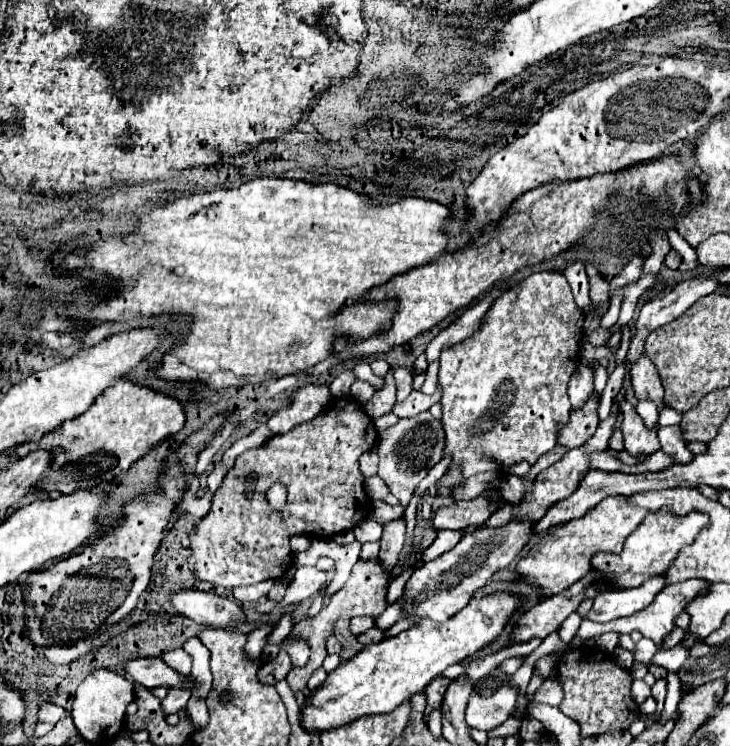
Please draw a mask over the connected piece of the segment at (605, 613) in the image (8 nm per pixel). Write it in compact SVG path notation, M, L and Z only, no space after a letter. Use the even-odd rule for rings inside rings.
M654 576L634 590L604 590L594 598L586 618L592 622L610 622L616 618L632 616L634 612L646 608L662 588L664 576Z

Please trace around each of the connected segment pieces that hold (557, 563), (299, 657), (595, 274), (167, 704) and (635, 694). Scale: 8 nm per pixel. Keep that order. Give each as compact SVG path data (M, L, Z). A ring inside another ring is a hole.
M608 496L606 500L598 502L594 510L586 512L586 516L550 528L540 544L532 546L530 552L518 560L516 572L524 582L538 588L542 596L564 592L590 572L590 558L596 552L622 552L626 536L638 528L646 514L648 512L644 508L630 504L626 496Z
M286 636L286 638L280 642L280 646L286 648L286 652L288 652L288 656L290 656L290 660L292 660L294 666L304 666L304 664L308 662L310 646L308 646L308 642L306 642L304 638L294 640L294 638Z
M584 264L586 266L586 274L590 278L590 298L595 304L605 303L608 300L608 282L604 280L604 276L592 266L592 264Z
M168 688L168 694L162 700L164 714L174 714L174 712L184 710L188 698L190 698L190 690L188 688Z
M634 680L631 687L632 699L639 706L651 696L651 687L644 680Z

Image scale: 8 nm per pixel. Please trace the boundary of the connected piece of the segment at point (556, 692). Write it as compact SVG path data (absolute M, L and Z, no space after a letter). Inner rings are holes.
M552 674L548 680L542 682L542 686L534 694L534 702L542 702L550 706L558 706L562 702L562 688L556 674Z

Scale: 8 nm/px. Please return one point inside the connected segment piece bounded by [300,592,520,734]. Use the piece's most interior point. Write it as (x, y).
(381, 676)

